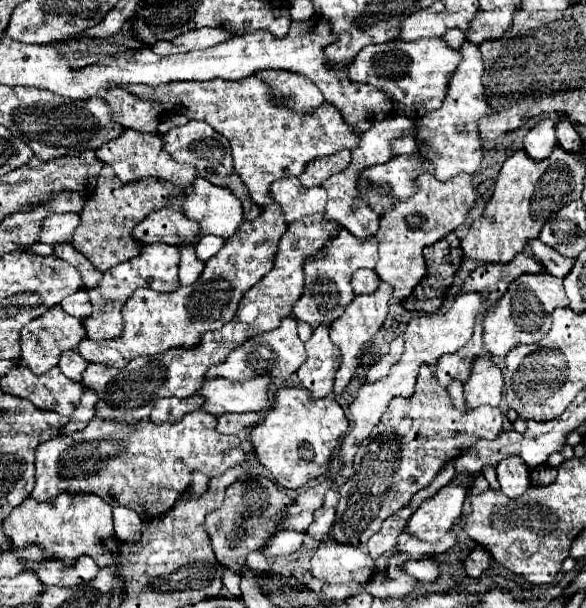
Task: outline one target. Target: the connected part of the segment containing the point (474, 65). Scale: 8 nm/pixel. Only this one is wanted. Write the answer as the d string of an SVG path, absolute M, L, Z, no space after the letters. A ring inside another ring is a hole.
M462 43L462 49L458 49L462 55L462 63L458 63L458 71L450 77L450 87L446 89L446 99L438 111L430 111L430 115L424 115L416 121L416 143L422 153L434 167L434 177L440 181L446 181L460 171L476 173L480 159L482 159L482 141L478 139L476 121L484 115L490 115L490 105L486 103L486 95L482 91L482 59L480 51L472 43Z

